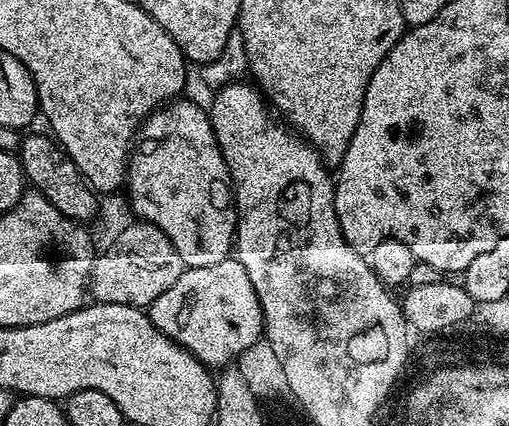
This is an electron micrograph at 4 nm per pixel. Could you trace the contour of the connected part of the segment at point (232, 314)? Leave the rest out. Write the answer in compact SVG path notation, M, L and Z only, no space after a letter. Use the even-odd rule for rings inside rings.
M234 256L221 260L221 264L209 264L209 268L184 268L181 276L177 276L177 281L165 292L161 292L157 300L153 300L149 313L153 324L161 333L172 338L178 346L183 346L208 368L223 368L234 363L240 355L251 350L265 334L263 309L257 300L257 292L253 292L253 284L245 268L241 268L239 259Z

